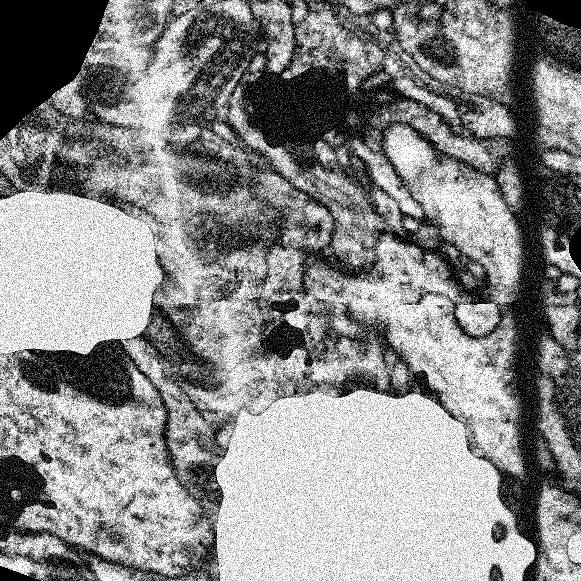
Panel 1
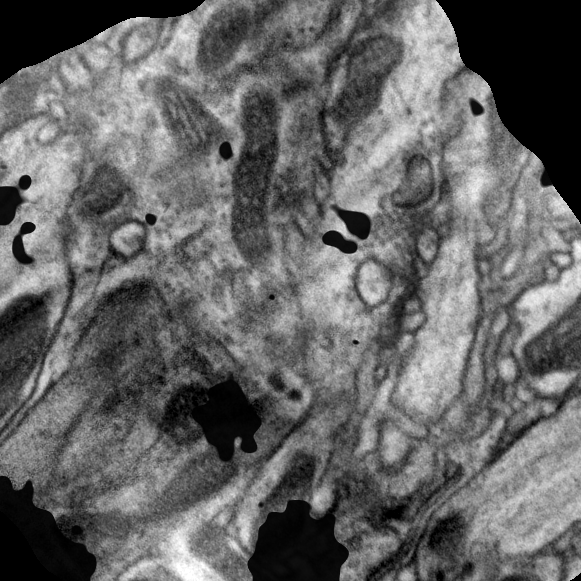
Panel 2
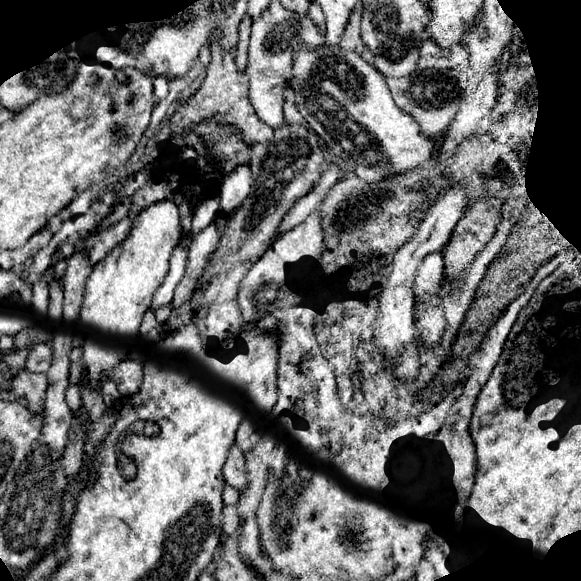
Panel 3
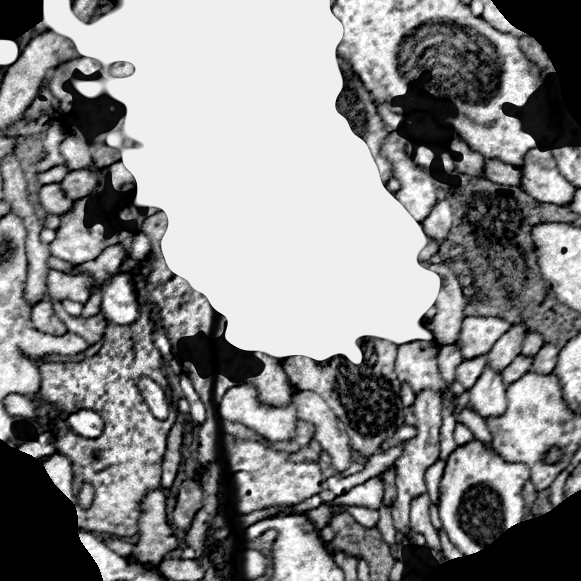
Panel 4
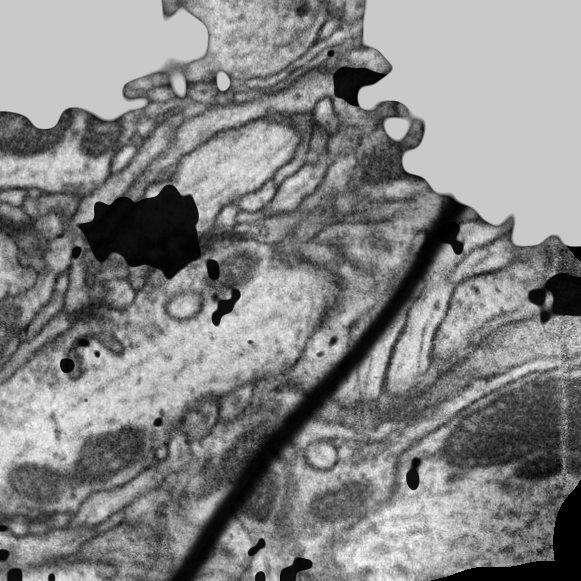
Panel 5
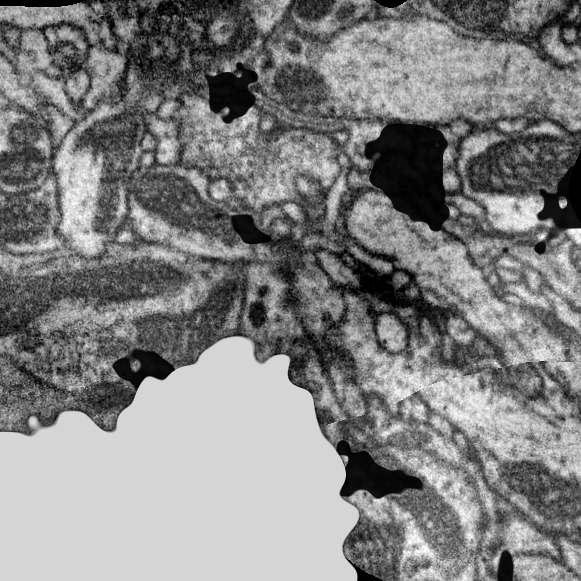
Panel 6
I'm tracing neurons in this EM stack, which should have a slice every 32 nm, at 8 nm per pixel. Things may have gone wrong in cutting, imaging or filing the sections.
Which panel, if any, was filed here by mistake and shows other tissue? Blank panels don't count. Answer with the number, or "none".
4

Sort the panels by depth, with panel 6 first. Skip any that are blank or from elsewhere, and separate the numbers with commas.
6, 2, 1, 3, 5

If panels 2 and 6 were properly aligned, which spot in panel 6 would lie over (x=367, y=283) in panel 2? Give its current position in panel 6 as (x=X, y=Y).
(x=387, y=336)

